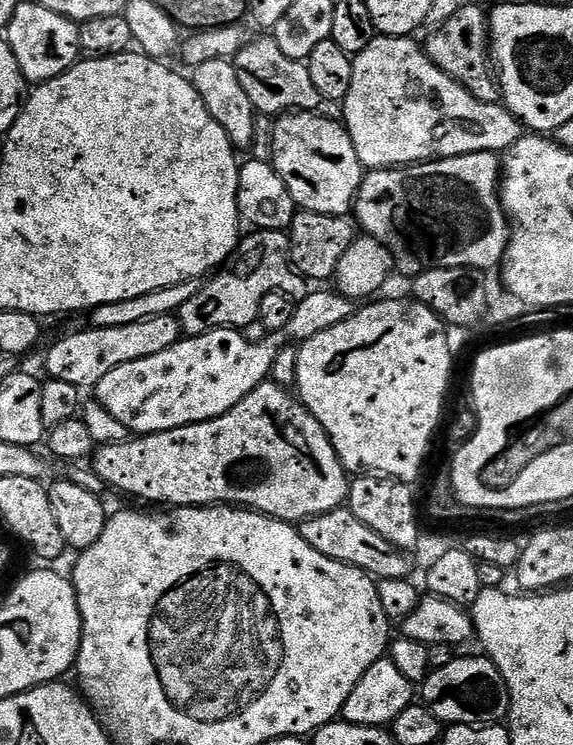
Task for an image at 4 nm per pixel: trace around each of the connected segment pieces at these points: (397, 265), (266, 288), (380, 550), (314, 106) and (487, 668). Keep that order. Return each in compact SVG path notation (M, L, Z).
M475 152L474 154L462 154L451 156L445 160L428 160L424 164L410 164L403 168L374 168L365 175L360 183L360 189L356 195L354 205L354 219L367 235L372 236L386 250L390 250L392 262L397 273L405 272L408 278L414 278L419 272L425 272L431 268L488 268L499 269L504 262L504 255L508 249L508 233L510 225L504 214L504 205L500 203L500 182L502 179L502 160L494 152Z
M252 230L241 239L236 245L235 253L227 266L221 267L211 278L201 283L198 294L186 302L178 313L180 331L185 337L201 336L207 332L213 332L219 328L235 328L237 330L248 330L251 324L255 325L260 318L260 307L262 298L271 292L285 292L290 294L295 301L307 296L310 291L310 284L305 277L296 271L292 263L292 244L288 241L287 231L266 232L263 230Z
M347 506L303 521L298 531L303 540L310 542L310 546L318 550L318 554L326 554L326 558L361 568L377 581L386 578L409 579L408 571L412 564L404 557L407 556L405 549L395 548L390 542L386 542L386 538L382 538L382 534L374 534L374 530L366 526L366 522L358 522L358 518L354 518Z
M260 34L257 38L249 39L247 44L238 50L234 57L238 82L242 82L242 90L250 97L250 102L254 102L257 113L264 112L271 118L279 117L281 114L291 114L293 112L314 112L325 116L328 120L340 120L342 108L335 100L324 100L322 94L314 87L313 80L310 79L310 70L303 60L286 58L282 54L282 49L278 47L278 42L270 34Z
M457 655L454 662L447 666L429 671L422 685L423 703L438 717L445 726L454 724L475 724L487 726L507 721L510 702L510 690L506 686L506 678L498 670L498 666L487 655Z

